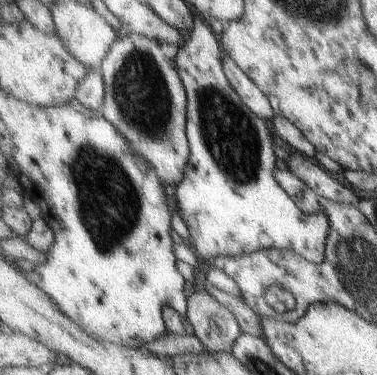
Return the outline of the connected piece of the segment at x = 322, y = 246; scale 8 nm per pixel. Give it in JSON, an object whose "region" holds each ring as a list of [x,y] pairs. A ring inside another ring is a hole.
{"region":[[[199,16],[188,33],[186,42],[178,52],[178,71],[188,94],[188,137],[192,143],[192,156],[185,178],[176,185],[175,199],[181,218],[189,230],[187,245],[203,258],[230,257],[265,249],[290,250],[316,264],[326,259],[330,220],[322,209],[307,216],[285,194],[276,179],[277,156],[269,126],[261,120],[231,88],[223,66],[219,36],[209,30]]]}

